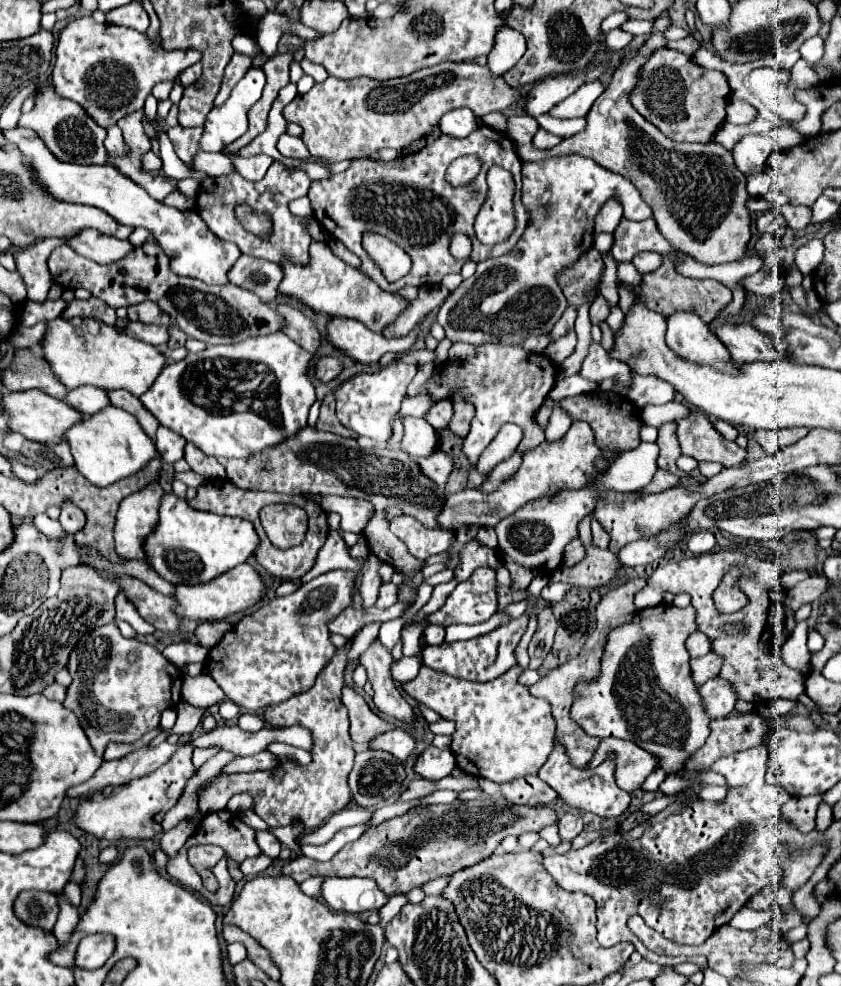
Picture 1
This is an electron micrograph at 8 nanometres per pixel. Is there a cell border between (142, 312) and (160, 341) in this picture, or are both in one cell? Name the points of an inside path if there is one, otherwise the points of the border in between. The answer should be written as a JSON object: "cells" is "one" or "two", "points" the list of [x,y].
{"cells":"two","points":[[129,322],[140,322],[145,324],[158,325],[168,324]]}

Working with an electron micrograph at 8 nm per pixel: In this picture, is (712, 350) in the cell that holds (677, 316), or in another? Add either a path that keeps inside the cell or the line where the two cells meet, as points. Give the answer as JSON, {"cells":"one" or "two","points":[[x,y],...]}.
{"cells":"one","points":[[710,350]]}

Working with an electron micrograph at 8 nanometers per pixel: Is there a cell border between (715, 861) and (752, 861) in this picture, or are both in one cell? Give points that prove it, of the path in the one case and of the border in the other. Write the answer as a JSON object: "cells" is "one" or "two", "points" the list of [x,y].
{"cells":"one","points":[[734,864]]}

